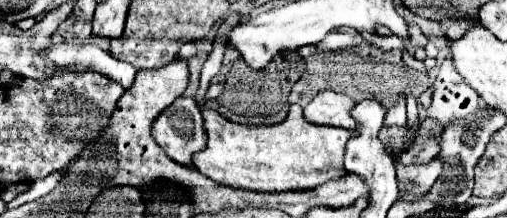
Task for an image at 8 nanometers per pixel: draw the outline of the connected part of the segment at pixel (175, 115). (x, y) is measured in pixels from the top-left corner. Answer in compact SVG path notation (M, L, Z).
M178 97L162 115L154 121L154 141L176 163L194 167L192 155L206 147L206 129L202 113L194 99Z

